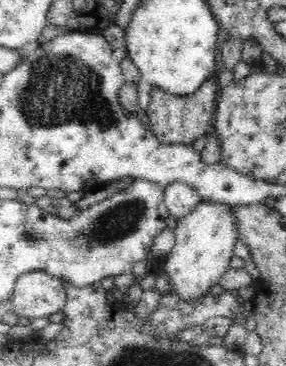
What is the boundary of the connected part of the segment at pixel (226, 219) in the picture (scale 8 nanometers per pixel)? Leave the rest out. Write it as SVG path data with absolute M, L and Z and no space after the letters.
M201 202L201 205L193 211L193 213L187 214L183 219L178 219L176 228L176 242L172 250L165 257L165 265L163 265L163 271L165 271L165 277L167 277L167 283L171 287L171 293L177 296L177 300L181 300L181 303L187 305L196 304L199 300L205 299L207 293L219 285L221 278L225 275L233 265L230 265L230 261L233 261L233 247L238 240L237 232L233 228L233 220L229 217L229 208L225 204L212 204L207 202Z

